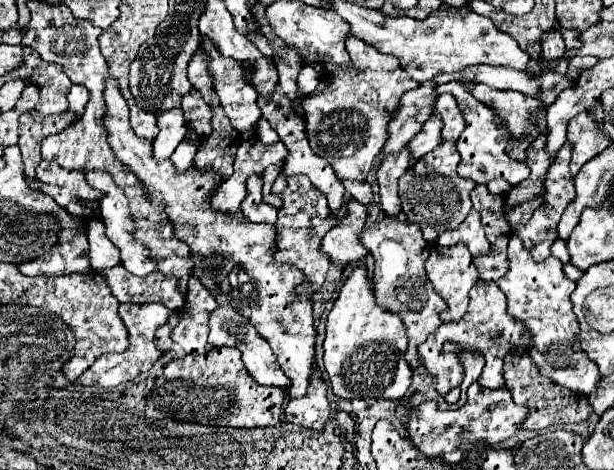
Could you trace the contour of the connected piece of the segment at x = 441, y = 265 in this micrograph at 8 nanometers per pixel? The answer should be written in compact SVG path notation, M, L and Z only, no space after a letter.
M457 243L453 247L435 247L425 263L427 269L427 277L433 283L433 289L447 301L447 311L441 313L441 321L443 323L451 323L451 321L459 321L469 305L469 289L477 283L479 273L471 261L471 253L465 247L465 243Z

